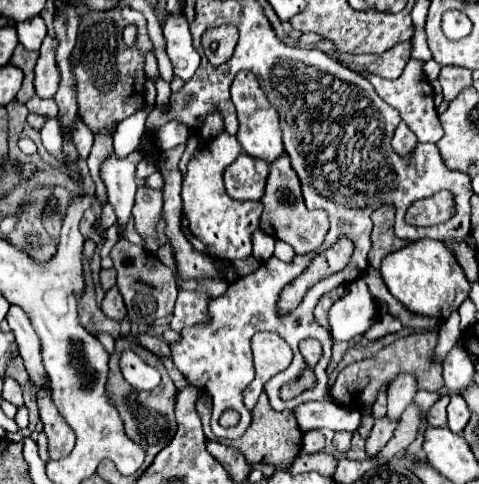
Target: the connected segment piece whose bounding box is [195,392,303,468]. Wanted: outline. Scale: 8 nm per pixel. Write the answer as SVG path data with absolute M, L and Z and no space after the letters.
M263 392L259 402L255 404L255 408L251 410L251 426L245 430L245 434L239 440L228 440L217 438L211 428L209 428L209 416L211 416L211 396L209 394L201 394L201 398L197 400L197 412L201 416L203 422L203 430L207 440L216 441L237 448L239 452L243 452L243 456L247 458L247 462L253 464L271 464L271 466L281 466L281 468L289 468L293 464L293 460L297 458L299 450L301 450L301 430L297 426L295 414L289 412L275 412L267 400L267 394Z

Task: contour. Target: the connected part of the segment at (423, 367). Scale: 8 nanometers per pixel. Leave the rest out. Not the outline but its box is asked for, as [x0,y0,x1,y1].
[331,331,444,410]

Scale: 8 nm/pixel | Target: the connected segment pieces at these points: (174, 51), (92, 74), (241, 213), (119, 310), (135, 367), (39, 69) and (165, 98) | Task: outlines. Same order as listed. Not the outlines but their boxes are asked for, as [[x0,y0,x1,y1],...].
[[163,12,201,82],[71,6,153,134],[183,130,263,260],[101,286,127,322],[119,350,161,390],[35,38,59,98],[155,78,171,110]]

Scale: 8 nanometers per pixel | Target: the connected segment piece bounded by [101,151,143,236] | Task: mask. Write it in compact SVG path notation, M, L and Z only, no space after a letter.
M137 151L130 153L123 160L119 160L115 154L101 166L101 178L107 186L107 196L109 204L113 206L117 214L117 224L119 224L119 236L123 236L123 230L131 218L131 208L133 208L133 198L137 192L137 182L135 182L135 166L142 160L143 156Z

